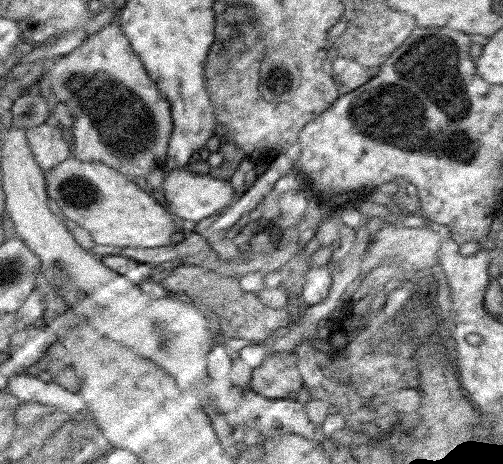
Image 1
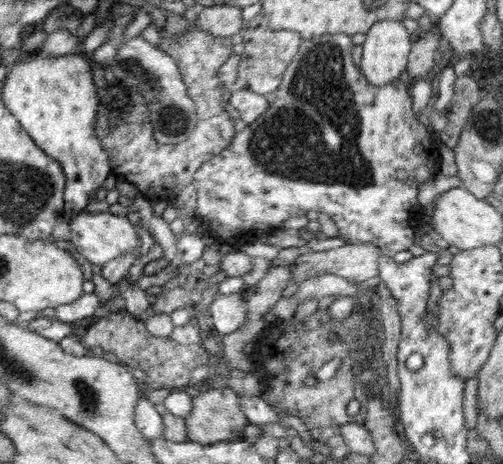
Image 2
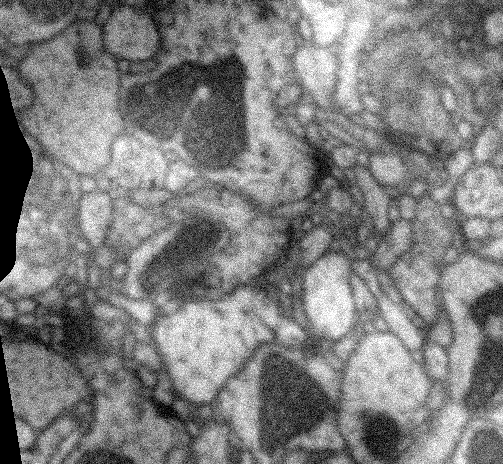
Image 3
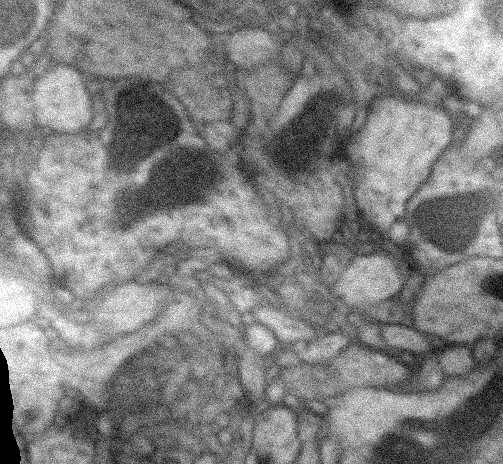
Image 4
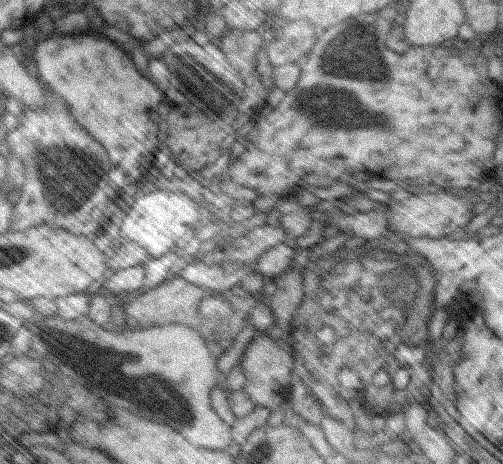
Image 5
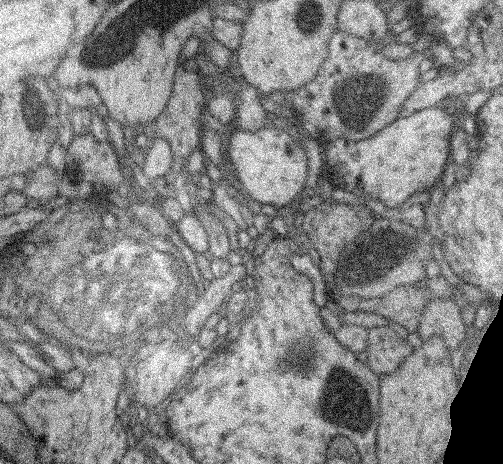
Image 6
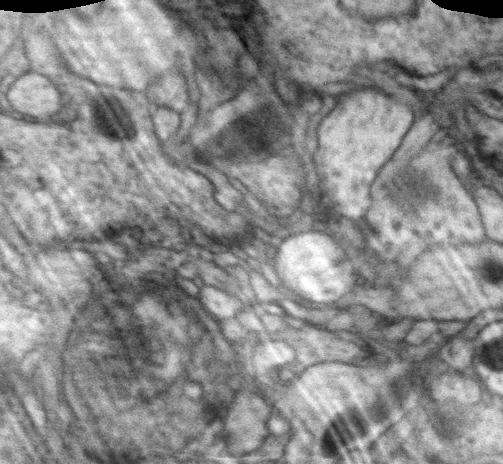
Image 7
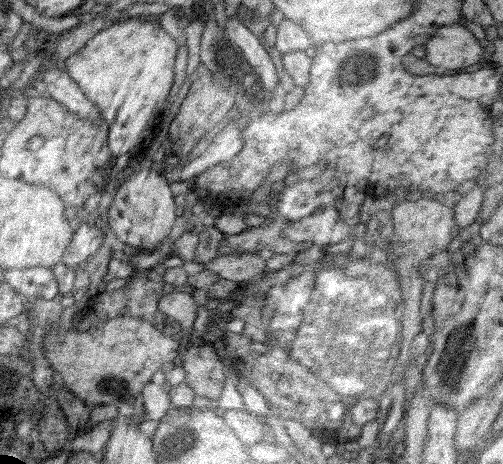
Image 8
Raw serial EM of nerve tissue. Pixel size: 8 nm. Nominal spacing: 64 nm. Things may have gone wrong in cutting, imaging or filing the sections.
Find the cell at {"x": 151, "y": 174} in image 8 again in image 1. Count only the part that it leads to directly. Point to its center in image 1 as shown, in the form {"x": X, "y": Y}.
{"x": 191, "y": 198}

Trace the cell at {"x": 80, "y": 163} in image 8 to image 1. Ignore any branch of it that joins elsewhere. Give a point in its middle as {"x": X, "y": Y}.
{"x": 119, "y": 117}

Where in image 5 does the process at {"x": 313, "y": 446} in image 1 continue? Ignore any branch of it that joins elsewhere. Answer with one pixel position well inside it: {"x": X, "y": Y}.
{"x": 280, "y": 455}

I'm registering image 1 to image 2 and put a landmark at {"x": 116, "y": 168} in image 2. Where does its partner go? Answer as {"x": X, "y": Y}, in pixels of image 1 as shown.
{"x": 222, "y": 126}

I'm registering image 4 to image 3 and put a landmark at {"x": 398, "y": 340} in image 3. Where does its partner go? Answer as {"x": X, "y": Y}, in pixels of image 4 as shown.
{"x": 421, "y": 331}

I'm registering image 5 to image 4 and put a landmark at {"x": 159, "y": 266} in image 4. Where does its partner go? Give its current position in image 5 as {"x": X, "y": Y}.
{"x": 381, "y": 188}

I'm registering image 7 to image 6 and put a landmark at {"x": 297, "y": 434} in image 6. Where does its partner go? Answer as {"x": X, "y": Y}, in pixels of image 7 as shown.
{"x": 69, "y": 147}

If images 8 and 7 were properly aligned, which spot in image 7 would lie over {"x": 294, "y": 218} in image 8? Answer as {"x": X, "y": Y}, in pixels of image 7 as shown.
{"x": 174, "y": 247}

